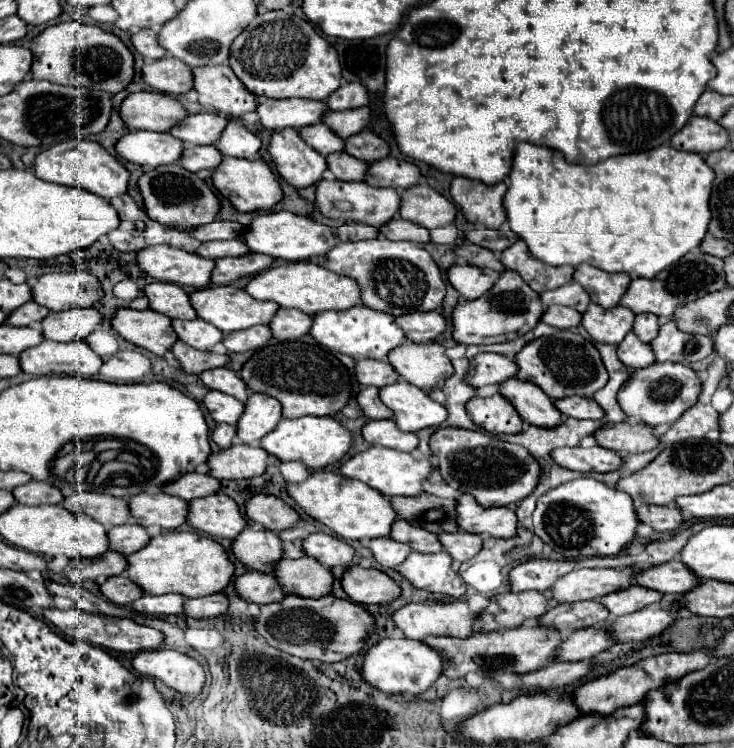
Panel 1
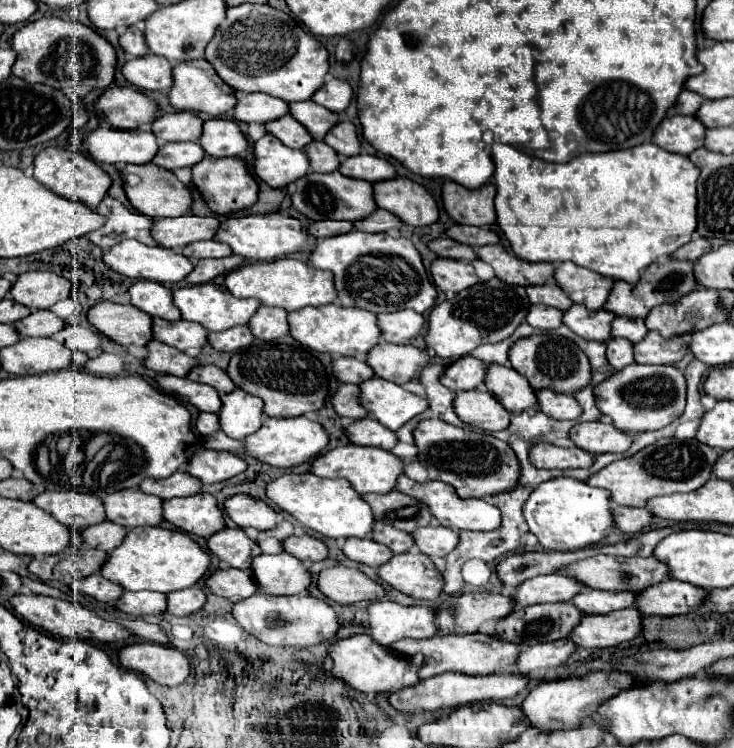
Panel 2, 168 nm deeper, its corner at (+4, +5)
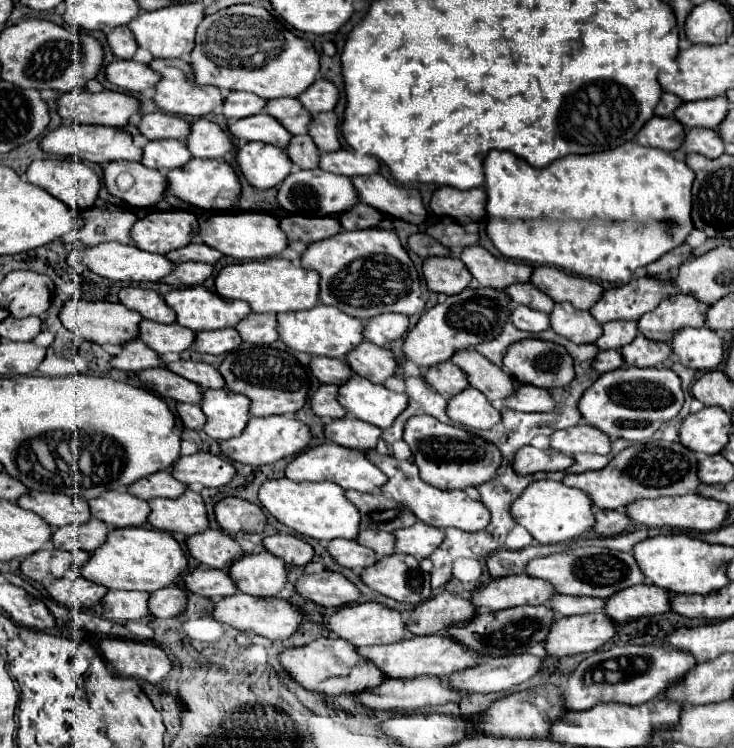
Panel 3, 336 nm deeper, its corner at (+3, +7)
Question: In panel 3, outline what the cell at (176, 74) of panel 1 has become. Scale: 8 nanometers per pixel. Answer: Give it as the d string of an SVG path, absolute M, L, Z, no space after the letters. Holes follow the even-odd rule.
M114 61L104 71L106 81L116 85L122 91L128 93L140 93L148 87L154 87L154 81L158 81L158 73L152 73L148 65L136 63L136 61Z

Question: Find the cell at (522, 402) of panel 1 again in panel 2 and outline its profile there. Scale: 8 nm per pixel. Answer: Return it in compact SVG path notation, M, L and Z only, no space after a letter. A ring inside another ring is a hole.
M489 363L485 387L509 413L539 411L537 393L529 387L529 381L521 373L513 371L513 367Z

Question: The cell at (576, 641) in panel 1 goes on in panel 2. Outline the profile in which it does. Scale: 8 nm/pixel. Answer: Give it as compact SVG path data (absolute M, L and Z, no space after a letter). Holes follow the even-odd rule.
M571 637L549 641L549 643L539 643L533 647L527 645L521 649L515 671L521 675L533 675L537 671L557 667L557 665L565 663L573 655L575 649L577 649L577 645L573 645Z

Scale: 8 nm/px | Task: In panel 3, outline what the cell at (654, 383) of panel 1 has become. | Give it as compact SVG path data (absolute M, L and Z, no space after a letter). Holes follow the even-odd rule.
M618 367L614 371L602 373L580 397L578 401L578 411L584 419L584 423L600 429L602 433L606 433L610 439L628 439L628 441L642 441L654 435L654 431L670 421L672 417L678 415L680 407L684 403L684 393L680 389L680 377L672 371L672 369L656 369L656 367L646 367L646 369L638 369L638 367Z

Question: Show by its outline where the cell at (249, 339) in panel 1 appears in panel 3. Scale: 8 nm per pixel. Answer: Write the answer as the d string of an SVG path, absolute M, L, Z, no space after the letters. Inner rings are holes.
M218 329L218 331L200 331L196 333L194 347L198 353L222 355L238 349L242 339L238 337L236 329Z

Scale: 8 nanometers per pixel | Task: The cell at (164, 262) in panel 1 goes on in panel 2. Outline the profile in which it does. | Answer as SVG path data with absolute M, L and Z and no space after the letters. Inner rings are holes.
M125 239L121 243L117 243L117 247L111 247L105 255L103 255L105 263L115 269L121 275L127 277L141 277L141 279L151 279L151 281L159 281L159 283L177 283L183 281L191 271L193 271L193 263L179 251L173 249L165 249L165 247L147 247L143 243L137 243L135 239Z

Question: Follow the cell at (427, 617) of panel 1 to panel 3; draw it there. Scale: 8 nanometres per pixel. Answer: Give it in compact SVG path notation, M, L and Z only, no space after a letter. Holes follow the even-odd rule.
M366 601L366 603L354 603L354 605L344 605L340 607L328 621L326 629L340 637L340 639L346 639L348 643L360 647L360 645L386 645L386 643L394 643L394 641L400 641L400 639L406 639L406 621L404 617L394 611L394 609L388 609L380 603L372 603L372 601Z

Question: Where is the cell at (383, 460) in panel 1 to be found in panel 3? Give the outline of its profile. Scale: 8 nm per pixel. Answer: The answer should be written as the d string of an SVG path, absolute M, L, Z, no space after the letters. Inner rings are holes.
M330 443L310 447L302 451L300 455L296 455L286 467L286 477L298 483L300 481L332 481L340 485L342 489L356 489L360 493L374 493L386 483L386 475L376 465L372 465L362 451L342 449Z

